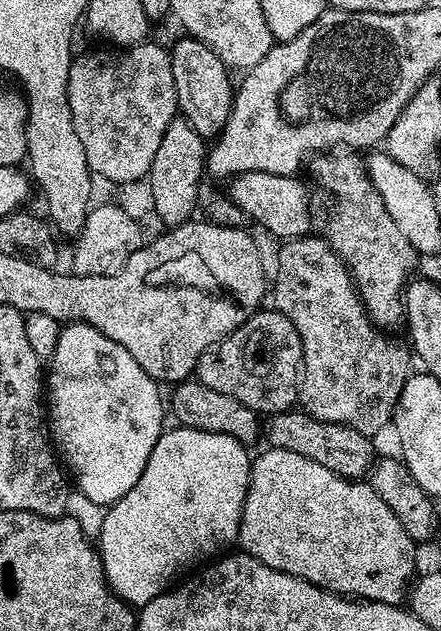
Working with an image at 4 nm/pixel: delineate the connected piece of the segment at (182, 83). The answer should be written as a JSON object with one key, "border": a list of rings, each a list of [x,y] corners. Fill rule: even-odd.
{"border":[[[183,39],[170,48],[176,107],[179,115],[186,122],[190,122],[190,126],[194,126],[194,130],[198,130],[198,134],[204,137],[205,141],[212,142],[230,118],[234,80],[232,84],[231,78],[228,77],[228,65],[222,62],[222,58],[218,58],[218,54],[214,54],[214,50],[210,50],[210,46],[206,46],[200,40]]]}

